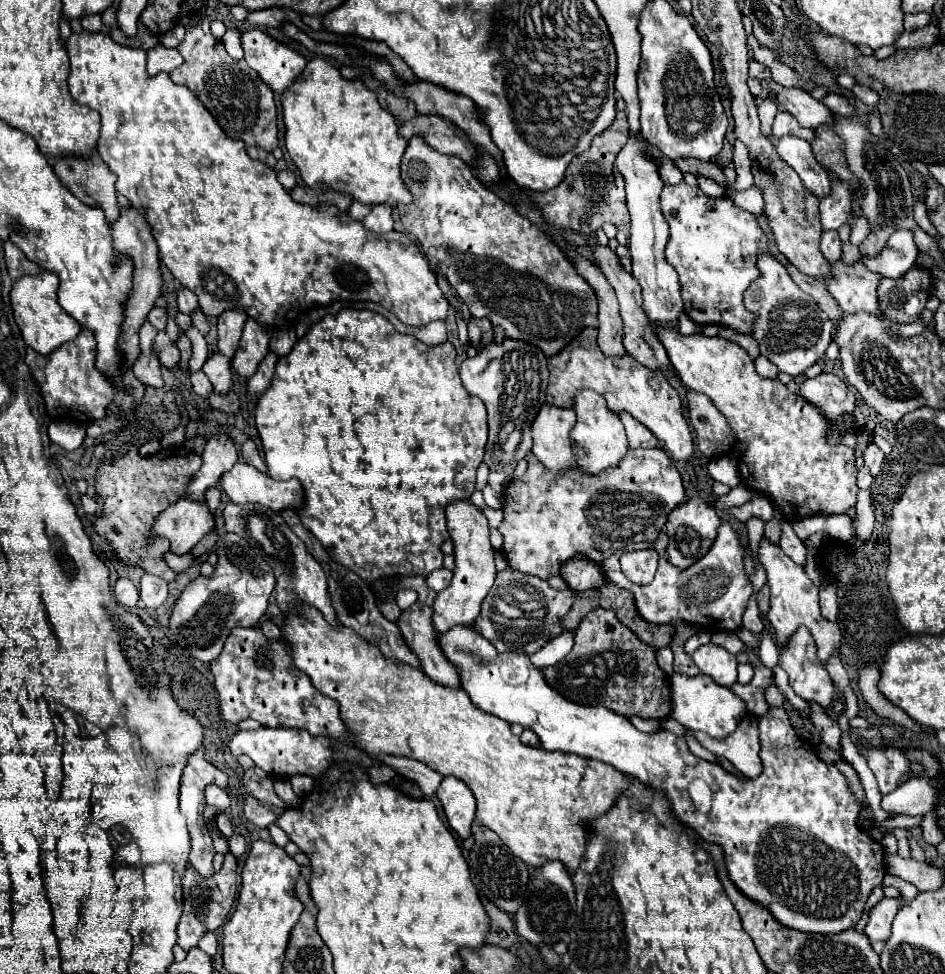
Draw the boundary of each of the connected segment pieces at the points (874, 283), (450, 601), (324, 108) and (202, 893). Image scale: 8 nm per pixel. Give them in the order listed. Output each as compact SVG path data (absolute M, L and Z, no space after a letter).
M861 261L853 267L841 263L831 265L833 267L833 279L827 279L827 289L839 303L839 307L845 313L871 313L881 315L879 299L877 299L877 287L879 287L879 275L873 275L871 271L865 271L861 267Z
M457 501L445 509L447 515L447 529L455 545L455 577L447 589L437 593L433 603L433 627L437 633L445 633L455 625L471 627L481 611L481 603L487 597L489 589L493 587L495 579L495 555L489 543L489 523L487 517L471 503L471 501Z
M313 59L307 63L305 71L297 77L297 83L281 95L283 121L285 121L285 147L297 165L301 179L309 187L323 185L325 189L341 189L351 193L361 203L413 203L413 193L405 187L401 179L401 157L407 149L407 141L399 137L395 117L385 111L375 93L365 89L359 79L347 81L341 77L339 69L325 59Z
M207 807L205 815L209 815L209 831L213 831L215 849L219 853L225 853L225 863L223 863L221 871L217 871L213 875L213 879L201 879L201 875L197 875L195 869L187 867L187 873L185 873L185 879L183 879L183 887L187 887L185 889L185 909L183 909L183 915L181 915L179 925L177 925L177 935L179 935L177 945L181 945L185 951L191 951L205 933L217 931L227 921L227 915L229 915L229 911L233 907L233 901L235 901L235 895L237 895L237 873L235 873L237 871L237 861L229 853L227 841L217 831L217 825L213 821L215 811L211 807Z

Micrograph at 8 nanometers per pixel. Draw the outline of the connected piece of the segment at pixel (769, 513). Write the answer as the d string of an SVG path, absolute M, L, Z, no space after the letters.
M753 493L753 497L745 505L721 511L721 525L717 529L717 539L715 539L713 547L709 549L709 553L703 559L699 559L689 569L677 569L667 561L665 533L661 531L653 543L637 543L637 549L653 547L659 553L659 567L657 567L655 579L649 585L645 585L645 587L633 585L621 573L619 553L607 557L601 563L603 571L605 571L605 579L615 583L621 589L627 589L629 593L633 593L635 609L637 609L639 617L645 619L647 623L663 625L663 623L673 623L673 621L685 621L689 625L703 625L703 629L715 627L715 631L735 631L741 627L741 615L743 615L755 589L745 575L745 563L743 563L745 545L741 543L739 533L733 529L731 519L745 525L753 517L759 517L765 523L773 519L773 503L769 503L769 499L765 499L765 495Z

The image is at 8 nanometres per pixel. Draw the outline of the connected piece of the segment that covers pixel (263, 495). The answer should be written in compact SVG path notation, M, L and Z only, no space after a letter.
M235 463L229 473L221 475L219 485L237 505L261 503L273 511L281 511L303 501L303 487L297 479L275 481L247 463Z

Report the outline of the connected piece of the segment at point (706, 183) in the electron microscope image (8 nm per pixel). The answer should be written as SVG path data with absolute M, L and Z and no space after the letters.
M697 175L697 181L699 181L699 189L709 195L709 197L723 197L725 195L725 187L715 181L713 177L703 177L703 175Z

